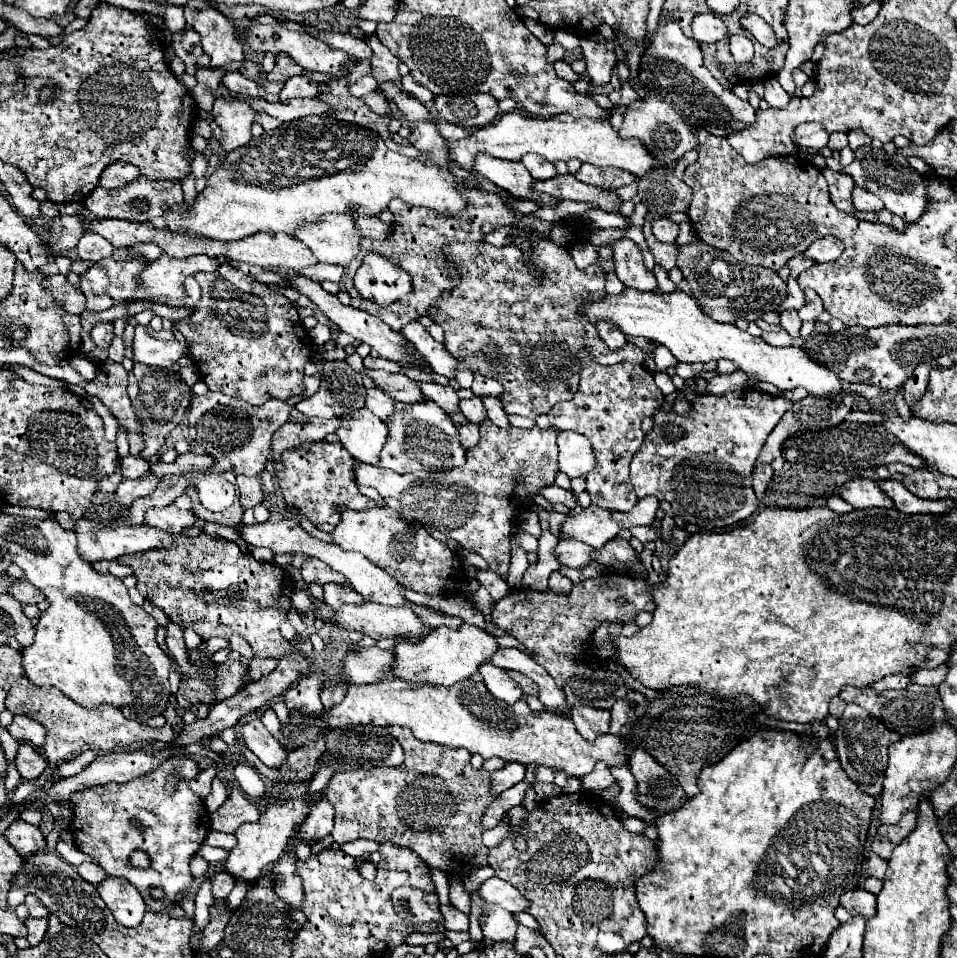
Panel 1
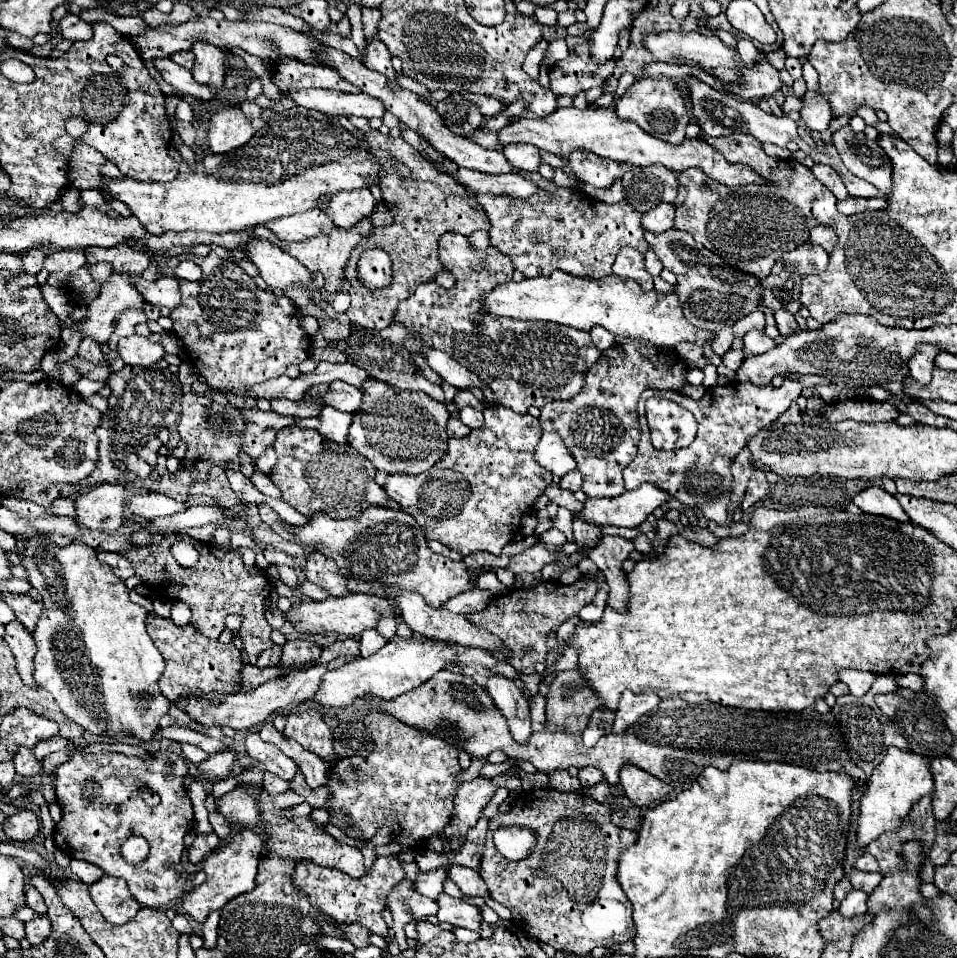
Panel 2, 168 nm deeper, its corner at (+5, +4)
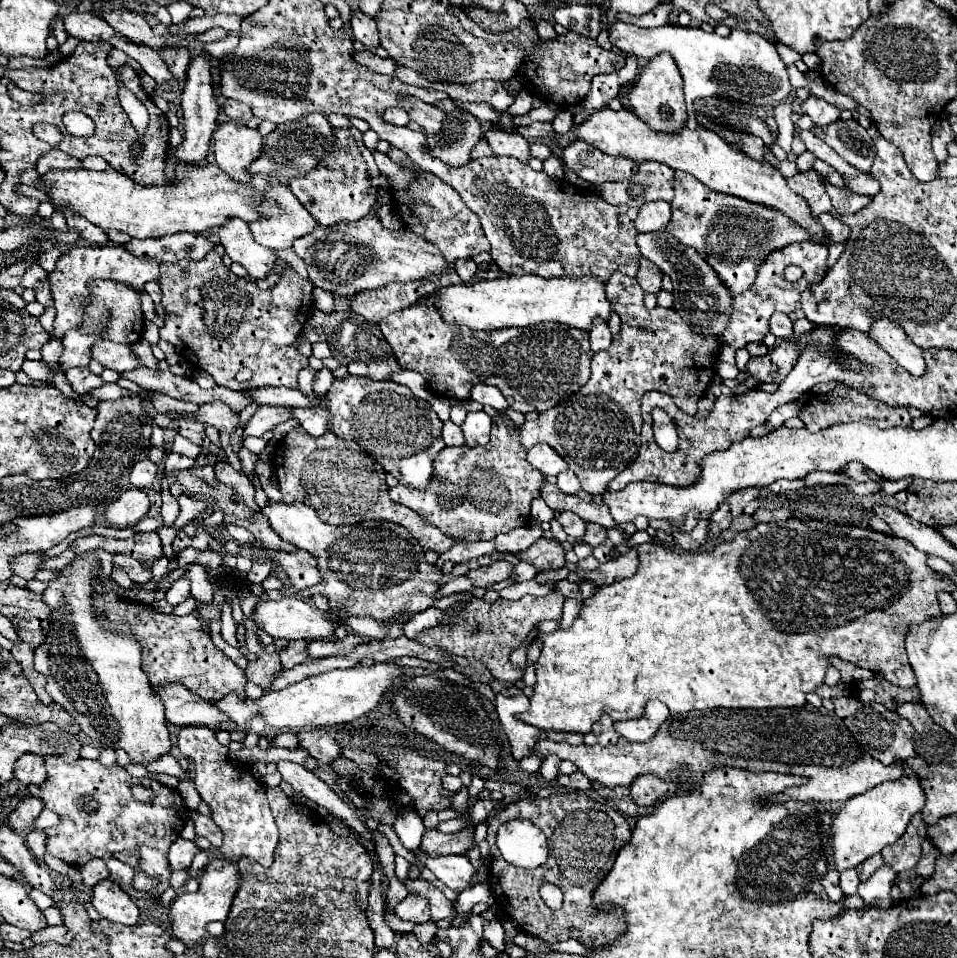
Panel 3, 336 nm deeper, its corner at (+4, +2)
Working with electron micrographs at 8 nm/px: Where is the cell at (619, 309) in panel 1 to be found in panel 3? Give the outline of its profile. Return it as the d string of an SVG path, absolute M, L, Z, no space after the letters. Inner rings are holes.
M538 275L524 277L500 277L492 281L458 283L442 287L424 299L434 305L446 323L458 323L478 331L494 331L504 327L526 327L540 321L554 321L576 329L590 329L592 319L600 315L608 319L612 313L612 303L604 293L604 283L600 279L542 279Z

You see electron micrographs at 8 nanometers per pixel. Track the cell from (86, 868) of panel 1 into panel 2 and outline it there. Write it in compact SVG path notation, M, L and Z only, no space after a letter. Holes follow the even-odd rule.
M71 859L71 871L83 881L83 883L87 883L87 885L91 885L91 883L95 883L95 881L99 881L105 873L99 869L99 867L95 867L95 865L91 865L91 863L85 863L85 861L79 861L79 859Z

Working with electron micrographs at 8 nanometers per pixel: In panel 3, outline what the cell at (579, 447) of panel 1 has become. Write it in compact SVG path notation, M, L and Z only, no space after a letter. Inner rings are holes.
M540 443L540 445L534 445L532 449L528 449L528 455L526 455L528 463L532 467L536 467L544 477L550 477L550 475L558 475L560 471L568 469L566 461L546 443Z

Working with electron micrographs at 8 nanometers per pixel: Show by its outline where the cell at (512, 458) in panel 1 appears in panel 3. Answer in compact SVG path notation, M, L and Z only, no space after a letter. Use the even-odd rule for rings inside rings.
M502 415L498 417L498 425L492 427L492 433L496 437L484 447L445 447L434 460L434 479L428 489L414 491L396 485L388 491L390 499L414 509L442 533L460 541L490 541L498 533L510 533L516 527L529 525L530 503L540 497L544 477L526 461L526 451L520 445L518 433L508 433Z

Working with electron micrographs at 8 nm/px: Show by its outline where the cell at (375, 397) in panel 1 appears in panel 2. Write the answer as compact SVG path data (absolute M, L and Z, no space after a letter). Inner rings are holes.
M333 381L329 393L323 397L325 405L331 405L335 409L355 413L363 401L363 393L359 387L353 387L343 381Z

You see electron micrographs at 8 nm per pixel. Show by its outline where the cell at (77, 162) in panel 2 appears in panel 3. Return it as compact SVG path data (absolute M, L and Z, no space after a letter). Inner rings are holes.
M52 149L50 153L42 155L36 163L36 171L40 175L44 175L50 169L78 169L78 167L80 167L80 159L76 159L72 155L66 155L58 149Z

